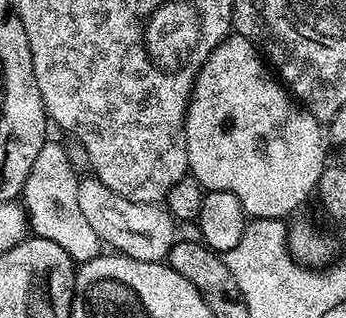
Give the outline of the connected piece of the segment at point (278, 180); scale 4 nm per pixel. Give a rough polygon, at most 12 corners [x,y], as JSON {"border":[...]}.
{"border":[[238,34],[197,74],[190,175],[290,217],[329,166],[324,125]]}

